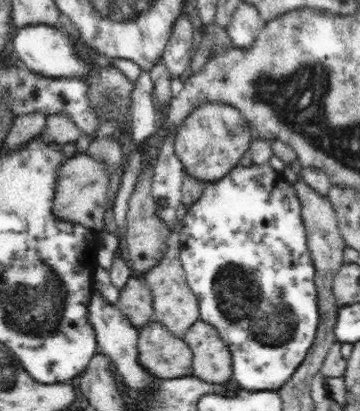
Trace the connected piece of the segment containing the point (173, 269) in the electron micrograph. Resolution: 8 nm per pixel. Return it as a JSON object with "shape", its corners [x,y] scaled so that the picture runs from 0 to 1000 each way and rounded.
{"shape":[[[478,564],[461,584],[461,594],[464,611],[456,616],[453,630],[442,633],[442,640],[428,645],[394,679],[425,720],[428,764],[422,779],[450,786],[475,810],[506,825],[519,810],[519,800],[558,779],[553,737],[519,689],[514,657],[497,630],[497,613],[503,611],[497,574]]]}

